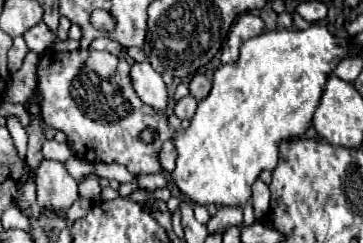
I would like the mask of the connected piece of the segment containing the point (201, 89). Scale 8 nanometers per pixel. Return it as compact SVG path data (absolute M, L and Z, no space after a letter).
M194 75L194 79L190 81L190 95L196 97L198 101L206 99L210 89L212 89L212 81L206 75Z

